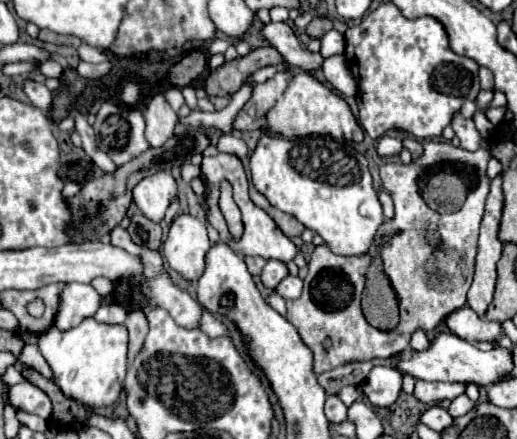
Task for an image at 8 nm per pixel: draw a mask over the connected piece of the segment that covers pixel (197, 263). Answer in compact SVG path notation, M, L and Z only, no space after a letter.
M180 214L174 218L168 238L162 244L168 264L186 280L196 282L204 272L204 256L210 250L210 240L202 220Z

